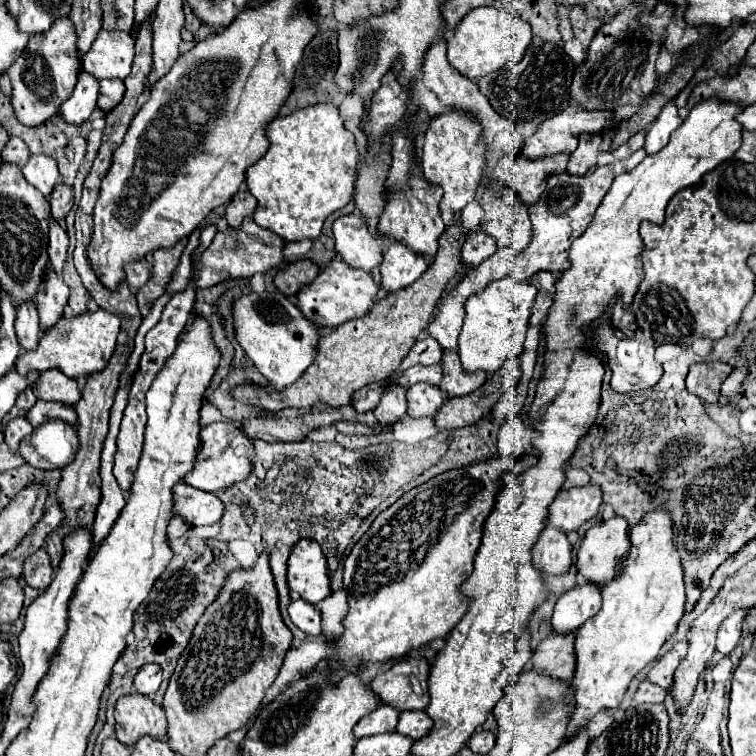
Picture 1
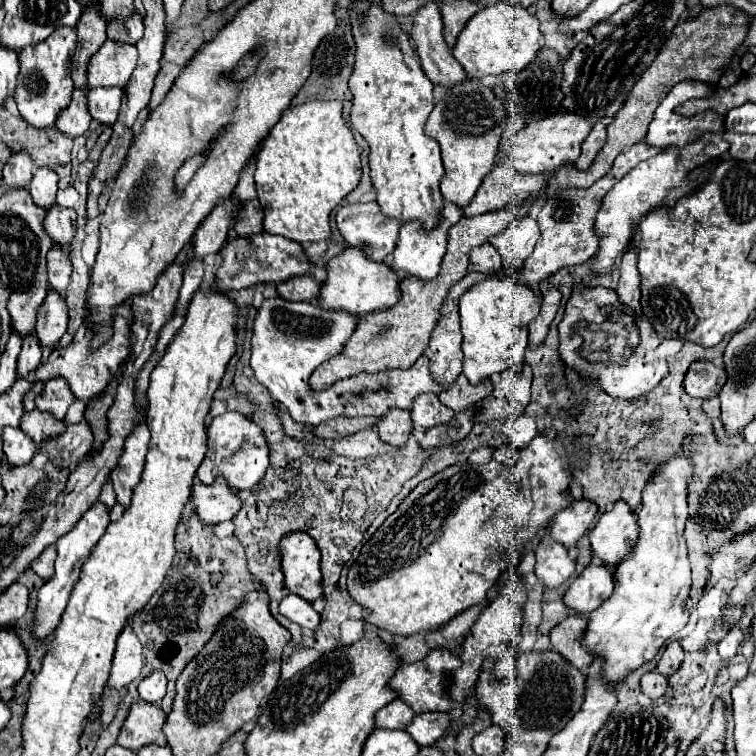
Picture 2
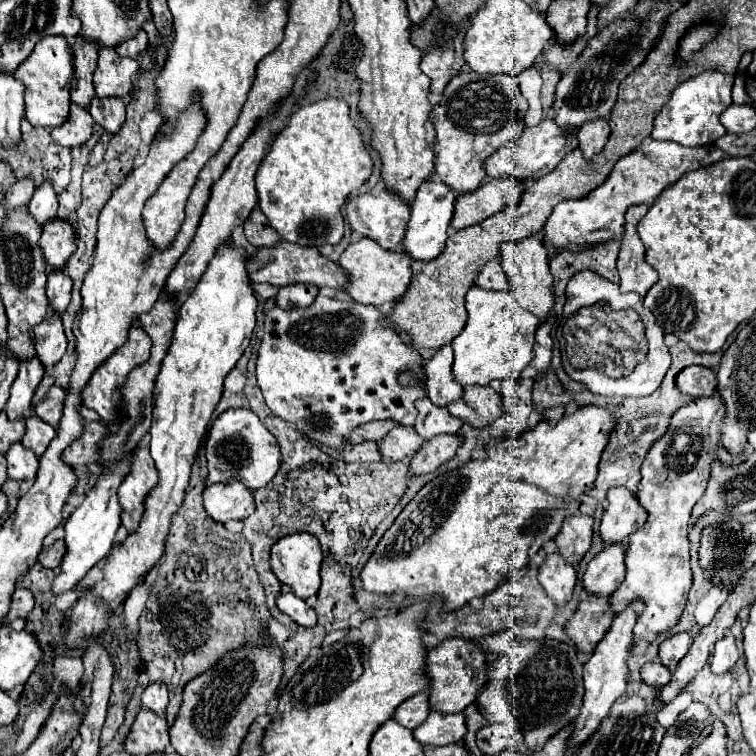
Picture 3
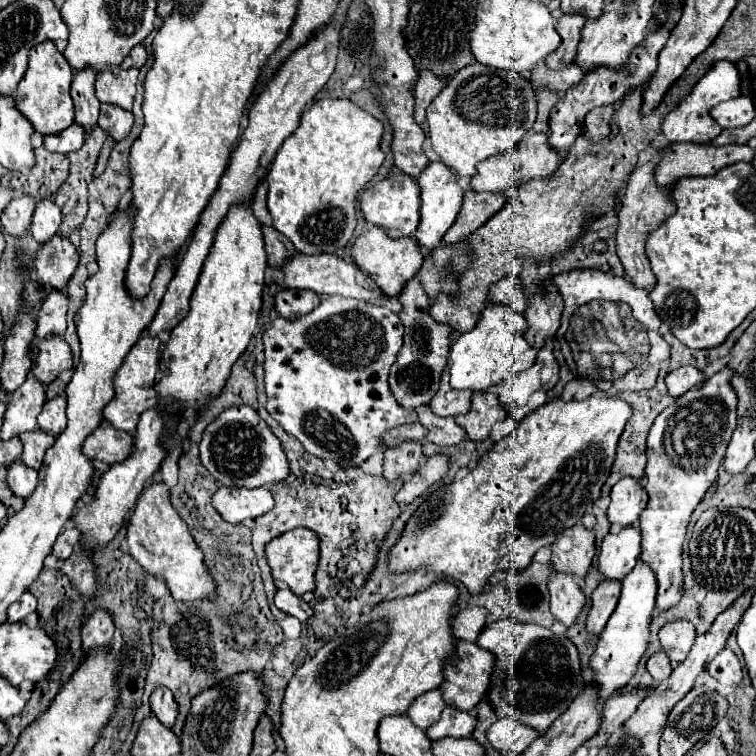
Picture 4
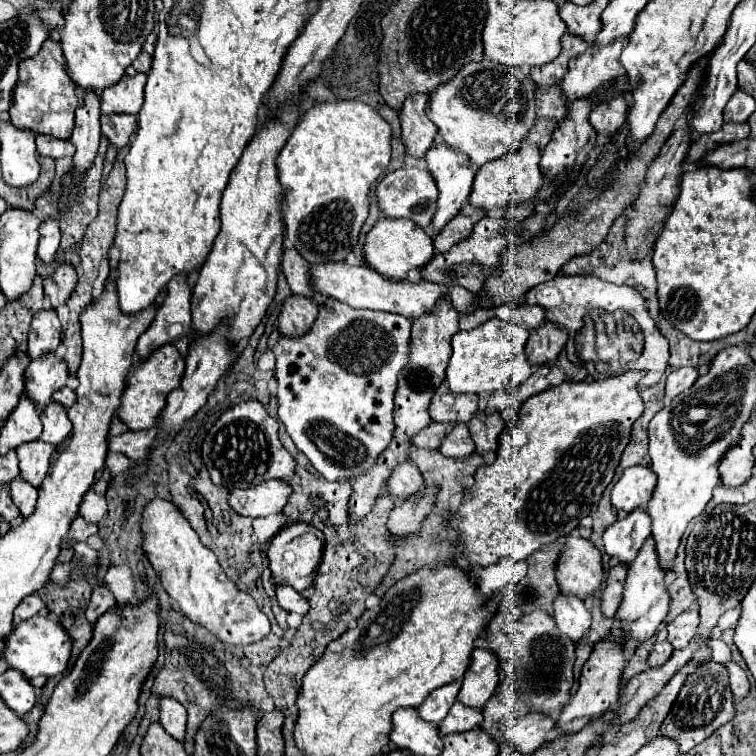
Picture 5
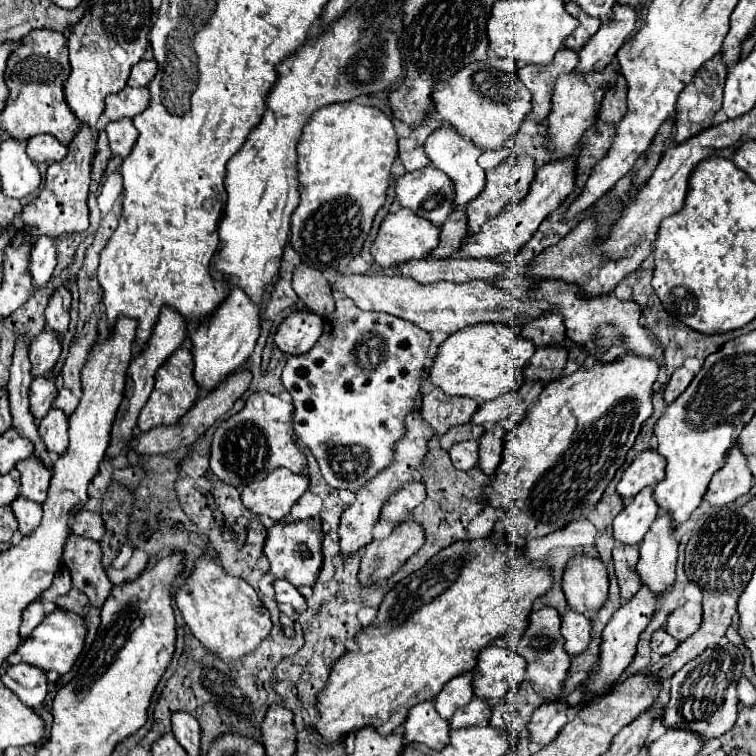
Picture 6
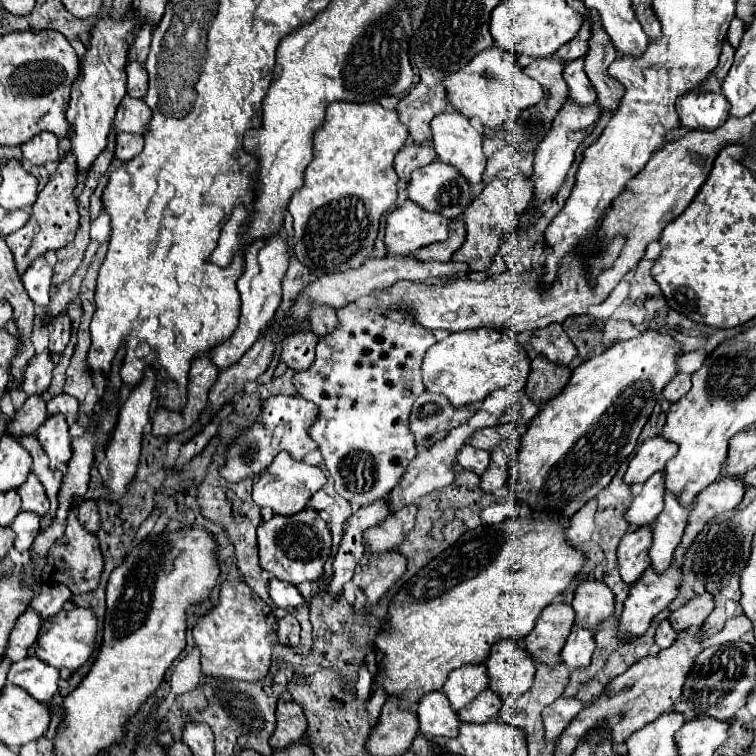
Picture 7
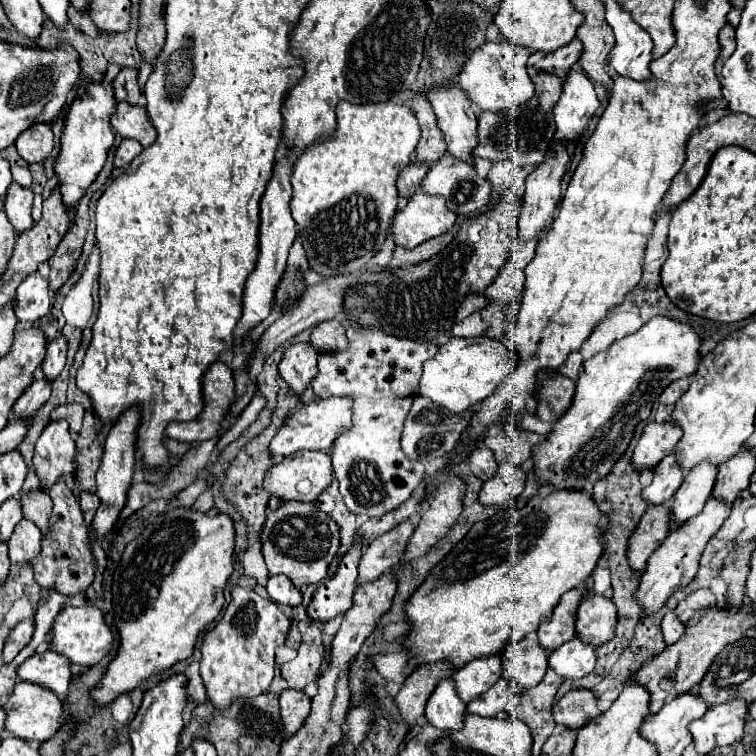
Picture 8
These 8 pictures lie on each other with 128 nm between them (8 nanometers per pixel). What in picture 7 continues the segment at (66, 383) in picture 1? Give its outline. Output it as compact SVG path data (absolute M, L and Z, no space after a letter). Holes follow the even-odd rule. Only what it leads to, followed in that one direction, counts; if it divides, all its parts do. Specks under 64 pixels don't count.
M62 414L50 416L36 432L46 456L50 458L50 468L60 468L72 458L72 444L68 436L68 424Z

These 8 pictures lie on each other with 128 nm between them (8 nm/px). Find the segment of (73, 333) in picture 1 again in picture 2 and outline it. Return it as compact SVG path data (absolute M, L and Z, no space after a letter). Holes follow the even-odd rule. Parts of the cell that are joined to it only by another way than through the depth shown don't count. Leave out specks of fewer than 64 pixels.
M124 304L116 310L114 316L114 336L108 344L104 344L102 348L98 348L96 352L90 350L90 338L92 332L86 330L86 336L82 340L72 340L68 344L68 348L56 348L50 358L46 360L46 364L42 364L36 370L36 378L38 380L52 380L52 378L64 378L70 386L70 390L74 392L76 400L80 402L90 402L98 396L102 396L108 388L108 384L116 378L120 366L128 360L128 356L132 354L132 332L130 332L130 320L132 320L132 308L130 304Z

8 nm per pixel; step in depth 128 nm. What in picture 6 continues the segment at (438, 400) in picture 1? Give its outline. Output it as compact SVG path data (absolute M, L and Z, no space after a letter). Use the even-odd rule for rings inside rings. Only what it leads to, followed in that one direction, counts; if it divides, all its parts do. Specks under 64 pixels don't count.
M466 440L466 442L454 444L448 454L452 458L452 464L458 470L472 470L478 466L478 442L476 440Z

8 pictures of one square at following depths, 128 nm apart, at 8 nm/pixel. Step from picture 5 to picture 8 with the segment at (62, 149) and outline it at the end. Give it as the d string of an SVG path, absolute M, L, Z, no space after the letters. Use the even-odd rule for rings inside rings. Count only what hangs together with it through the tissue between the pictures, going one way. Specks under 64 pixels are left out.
M36 122L28 130L20 134L20 138L14 142L18 154L28 162L42 162L44 158L50 156L54 148L54 136L48 124Z

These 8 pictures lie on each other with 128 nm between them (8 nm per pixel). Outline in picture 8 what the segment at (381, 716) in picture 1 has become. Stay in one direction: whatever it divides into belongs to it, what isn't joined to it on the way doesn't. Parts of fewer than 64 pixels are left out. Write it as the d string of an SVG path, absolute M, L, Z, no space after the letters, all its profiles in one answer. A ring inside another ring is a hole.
M496 654L472 660L452 674L456 690L460 698L464 698L464 702L482 696L488 688L492 688L492 684L496 684L500 676L502 676L502 658Z

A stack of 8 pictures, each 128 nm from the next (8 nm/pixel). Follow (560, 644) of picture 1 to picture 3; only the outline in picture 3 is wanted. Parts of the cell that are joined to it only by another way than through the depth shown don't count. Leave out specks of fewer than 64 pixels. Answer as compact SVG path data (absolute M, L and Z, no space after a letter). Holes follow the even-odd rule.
M588 594L580 602L576 614L566 622L566 630L578 650L592 652L610 628L612 618L612 598Z

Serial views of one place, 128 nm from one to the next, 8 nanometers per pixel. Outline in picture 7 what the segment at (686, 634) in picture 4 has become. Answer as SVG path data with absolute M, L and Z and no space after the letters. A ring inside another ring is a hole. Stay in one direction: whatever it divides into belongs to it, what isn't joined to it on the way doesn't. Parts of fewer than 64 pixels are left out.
M704 592L688 600L682 608L674 610L668 616L668 620L670 624L674 624L674 630L680 632L690 626L702 626L704 620L708 618L708 612L712 612L712 608L714 608L714 598L708 592Z

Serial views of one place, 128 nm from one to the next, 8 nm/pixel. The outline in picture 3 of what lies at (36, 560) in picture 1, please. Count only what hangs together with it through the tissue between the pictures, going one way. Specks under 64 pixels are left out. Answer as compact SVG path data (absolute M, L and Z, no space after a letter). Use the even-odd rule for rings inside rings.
M56 540L52 546L44 548L38 556L38 562L44 564L44 568L58 568L62 564L62 558L66 554L66 544L64 540Z

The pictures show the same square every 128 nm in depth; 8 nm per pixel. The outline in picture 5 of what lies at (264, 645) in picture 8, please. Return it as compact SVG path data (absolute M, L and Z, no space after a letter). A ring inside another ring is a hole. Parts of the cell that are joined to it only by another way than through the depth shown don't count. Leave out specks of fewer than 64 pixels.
M152 500L144 510L144 552L160 574L162 586L170 594L174 606L184 612L184 616L212 632L220 642L244 646L254 644L268 636L270 620L260 612L256 600L242 592L220 568L216 554L210 552L180 510L166 500Z

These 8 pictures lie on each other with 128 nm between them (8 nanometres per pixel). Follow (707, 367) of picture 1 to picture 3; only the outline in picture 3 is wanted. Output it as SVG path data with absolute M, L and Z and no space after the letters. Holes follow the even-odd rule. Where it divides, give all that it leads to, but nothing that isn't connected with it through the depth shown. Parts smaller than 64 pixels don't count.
M688 366L676 376L676 386L682 394L690 398L698 398L698 396L714 394L718 382L716 382L716 374L710 368Z

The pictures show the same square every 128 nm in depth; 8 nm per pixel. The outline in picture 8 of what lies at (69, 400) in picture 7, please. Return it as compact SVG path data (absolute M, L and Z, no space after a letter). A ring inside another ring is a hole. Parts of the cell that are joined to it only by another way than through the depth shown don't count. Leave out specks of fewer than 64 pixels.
M62 404L52 410L52 420L66 420L70 424L70 432L78 434L82 428L84 408L78 404Z

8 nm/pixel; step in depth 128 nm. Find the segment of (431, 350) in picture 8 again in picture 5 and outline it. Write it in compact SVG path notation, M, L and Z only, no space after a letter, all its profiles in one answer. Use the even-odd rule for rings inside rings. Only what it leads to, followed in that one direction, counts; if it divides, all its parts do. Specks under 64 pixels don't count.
M328 298L326 302L320 304L320 314L316 318L316 326L312 326L312 332L308 332L308 336L302 336L300 340L292 340L292 338L280 336L278 346L272 350L274 356L276 356L274 378L278 382L278 418L286 426L286 432L290 434L290 438L294 440L294 444L308 456L308 460L312 462L312 466L326 480L330 480L330 482L346 482L350 478L360 478L362 474L366 474L376 464L378 456L390 444L392 432L394 432L394 424L392 424L394 394L396 394L396 388L398 388L398 376L400 376L400 372L408 364L410 342L412 342L410 336L412 336L412 320L408 320L404 316L396 316L396 314L388 314L388 312L376 312L376 310L356 310L356 308L350 308L348 304L344 304L340 300L332 300L332 298ZM346 366L372 366L372 372L370 374L354 374Z

